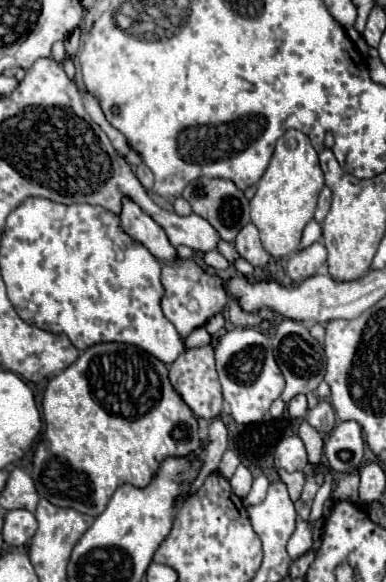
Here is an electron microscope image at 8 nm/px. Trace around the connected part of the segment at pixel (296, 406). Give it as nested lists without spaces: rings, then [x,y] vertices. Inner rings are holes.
[[[295,395],[295,397],[287,403],[287,411],[289,411],[291,417],[305,419],[305,415],[307,415],[307,399],[305,399],[305,395]]]

